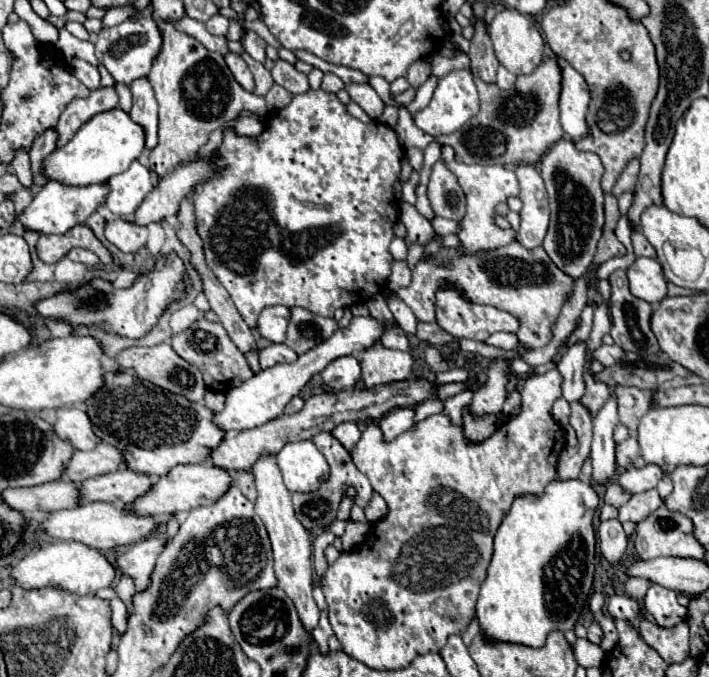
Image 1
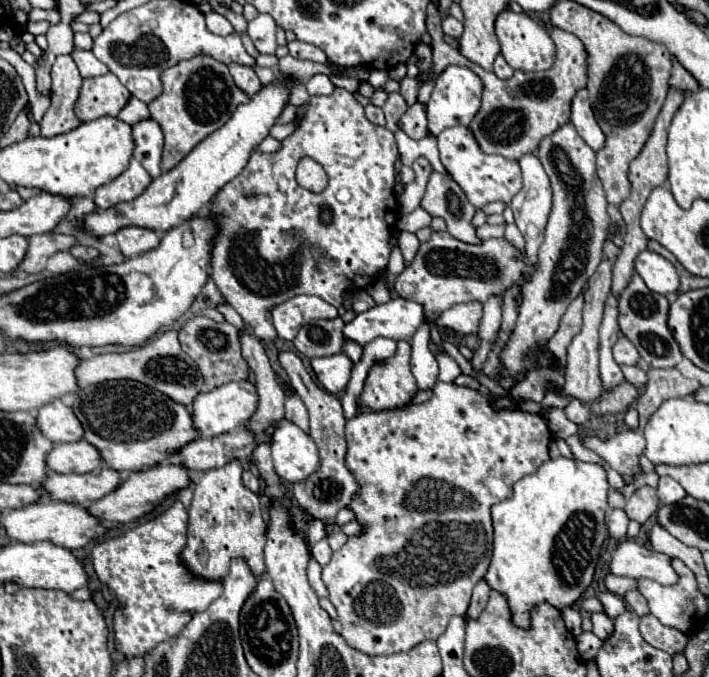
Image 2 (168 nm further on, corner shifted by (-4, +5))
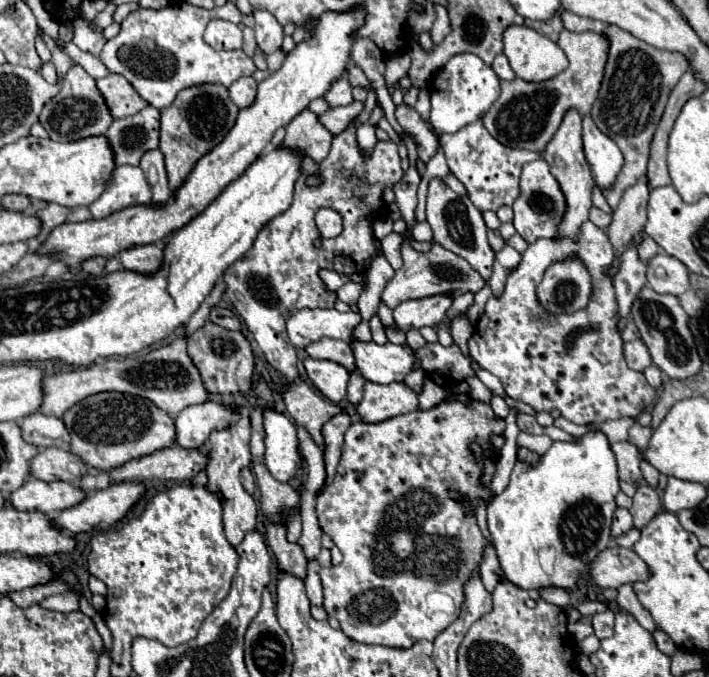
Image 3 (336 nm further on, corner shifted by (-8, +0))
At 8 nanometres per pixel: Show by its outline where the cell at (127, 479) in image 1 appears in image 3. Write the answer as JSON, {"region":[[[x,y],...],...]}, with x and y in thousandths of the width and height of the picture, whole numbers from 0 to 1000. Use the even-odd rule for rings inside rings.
{"region":[[[39,705],[37,713],[14,731],[11,743],[28,755],[59,755],[73,764],[79,755],[90,755],[90,749],[107,749],[118,731],[121,725],[113,725],[113,719],[102,713],[62,713],[59,708]]]}

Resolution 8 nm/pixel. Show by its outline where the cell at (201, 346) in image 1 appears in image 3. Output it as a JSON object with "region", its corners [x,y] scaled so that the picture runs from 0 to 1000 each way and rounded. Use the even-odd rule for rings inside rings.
{"region":[[[296,474],[265,498],[265,524],[282,545],[291,578],[302,583],[350,581],[358,563],[358,521],[350,501],[339,489],[324,489]]]}

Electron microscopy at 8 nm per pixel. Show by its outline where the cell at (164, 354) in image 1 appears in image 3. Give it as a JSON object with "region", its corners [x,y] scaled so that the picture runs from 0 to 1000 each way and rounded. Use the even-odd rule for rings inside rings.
{"region":[[[251,498],[243,507],[214,516],[197,527],[178,527],[178,530],[147,530],[130,536],[124,542],[110,542],[93,551],[71,554],[62,560],[62,595],[56,601],[59,610],[87,616],[102,598],[121,589],[124,583],[144,581],[144,578],[169,578],[212,589],[237,613],[248,616],[257,604],[274,595],[293,592],[293,581],[285,566],[285,554],[279,542],[262,521],[262,498]]]}

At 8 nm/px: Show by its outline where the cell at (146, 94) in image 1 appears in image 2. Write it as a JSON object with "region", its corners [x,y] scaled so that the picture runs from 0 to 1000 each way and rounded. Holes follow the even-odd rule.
{"region":[[[214,174],[195,180],[186,189],[186,204],[189,204],[189,233],[209,251],[214,263],[223,263],[228,257],[226,251],[226,233],[228,233],[228,213],[231,213],[231,198]]]}

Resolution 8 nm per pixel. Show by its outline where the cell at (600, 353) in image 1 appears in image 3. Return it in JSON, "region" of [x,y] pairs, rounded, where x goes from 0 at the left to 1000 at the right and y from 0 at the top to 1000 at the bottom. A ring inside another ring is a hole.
{"region":[[[903,501],[880,507],[880,530],[883,530],[886,542],[894,545],[894,548],[908,548],[920,536],[917,521],[914,521],[911,510]]]}

